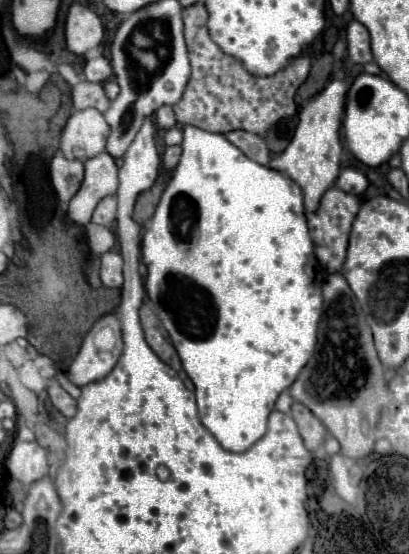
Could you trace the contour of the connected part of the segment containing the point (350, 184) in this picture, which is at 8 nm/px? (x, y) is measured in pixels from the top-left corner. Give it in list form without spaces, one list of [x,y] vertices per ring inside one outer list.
[[[347,167],[341,170],[335,185],[345,193],[361,195],[367,189],[367,177],[360,170],[354,167]]]

